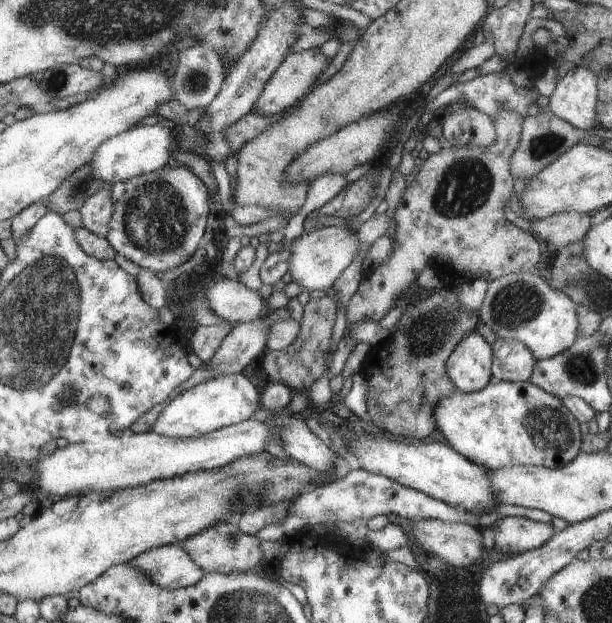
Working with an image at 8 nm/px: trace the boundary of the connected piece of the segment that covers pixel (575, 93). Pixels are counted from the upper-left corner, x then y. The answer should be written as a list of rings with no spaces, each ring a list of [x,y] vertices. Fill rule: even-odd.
[[[583,64],[576,65],[557,81],[553,93],[548,96],[547,109],[574,128],[593,131],[594,94],[594,72]]]

